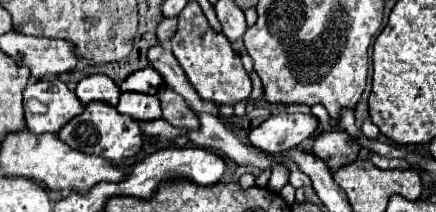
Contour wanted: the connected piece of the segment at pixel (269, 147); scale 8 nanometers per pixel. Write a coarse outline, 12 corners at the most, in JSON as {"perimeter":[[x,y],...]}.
{"perimeter":[[271,115],[247,137],[287,153],[317,129],[315,115]]}

